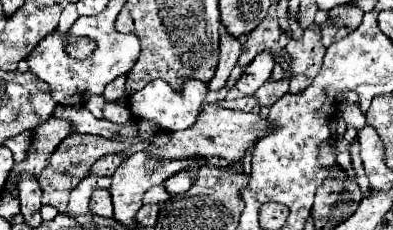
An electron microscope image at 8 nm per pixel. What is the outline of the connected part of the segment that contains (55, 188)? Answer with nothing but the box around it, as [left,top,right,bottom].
[39,133,111,213]

